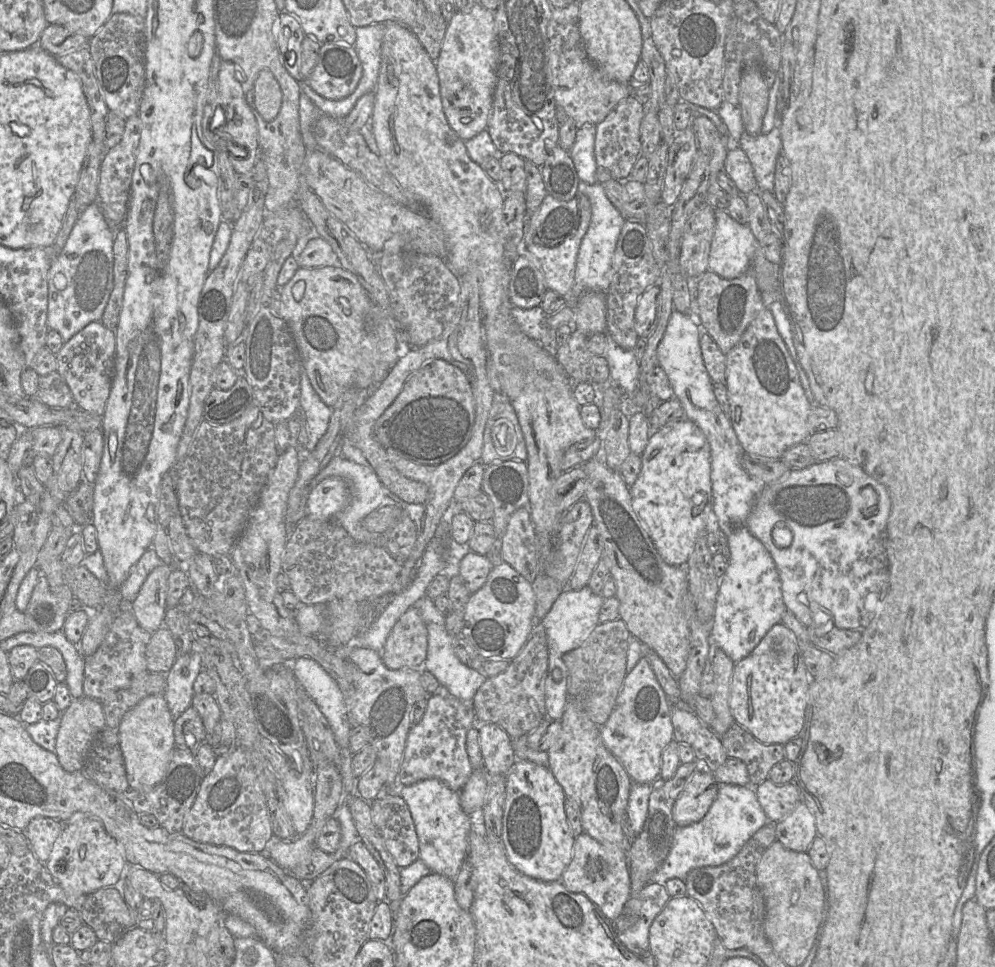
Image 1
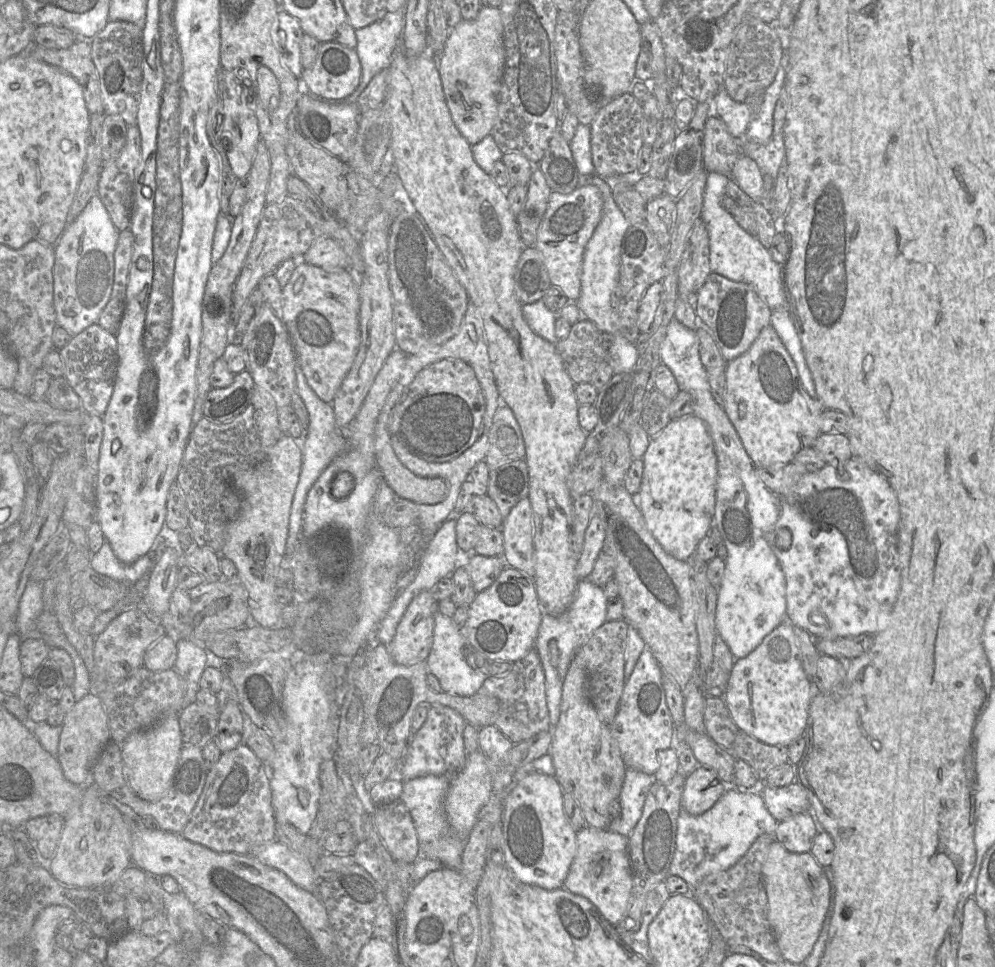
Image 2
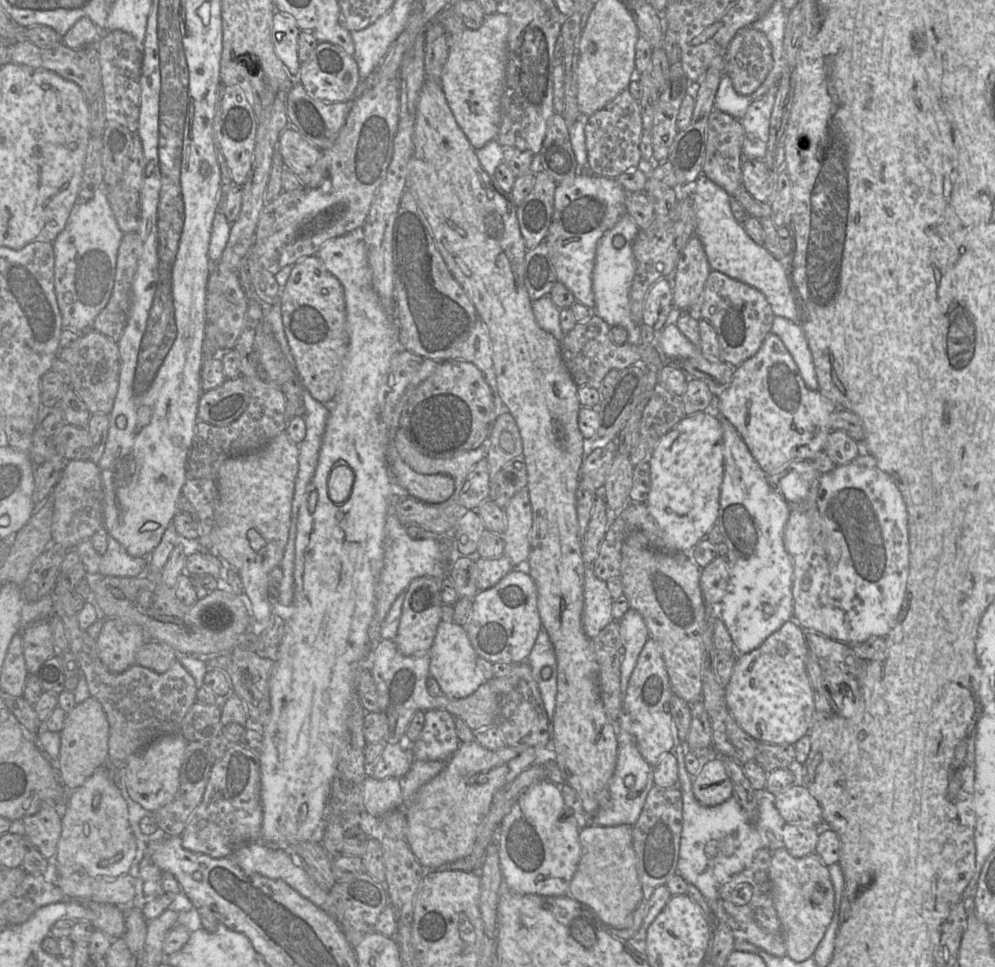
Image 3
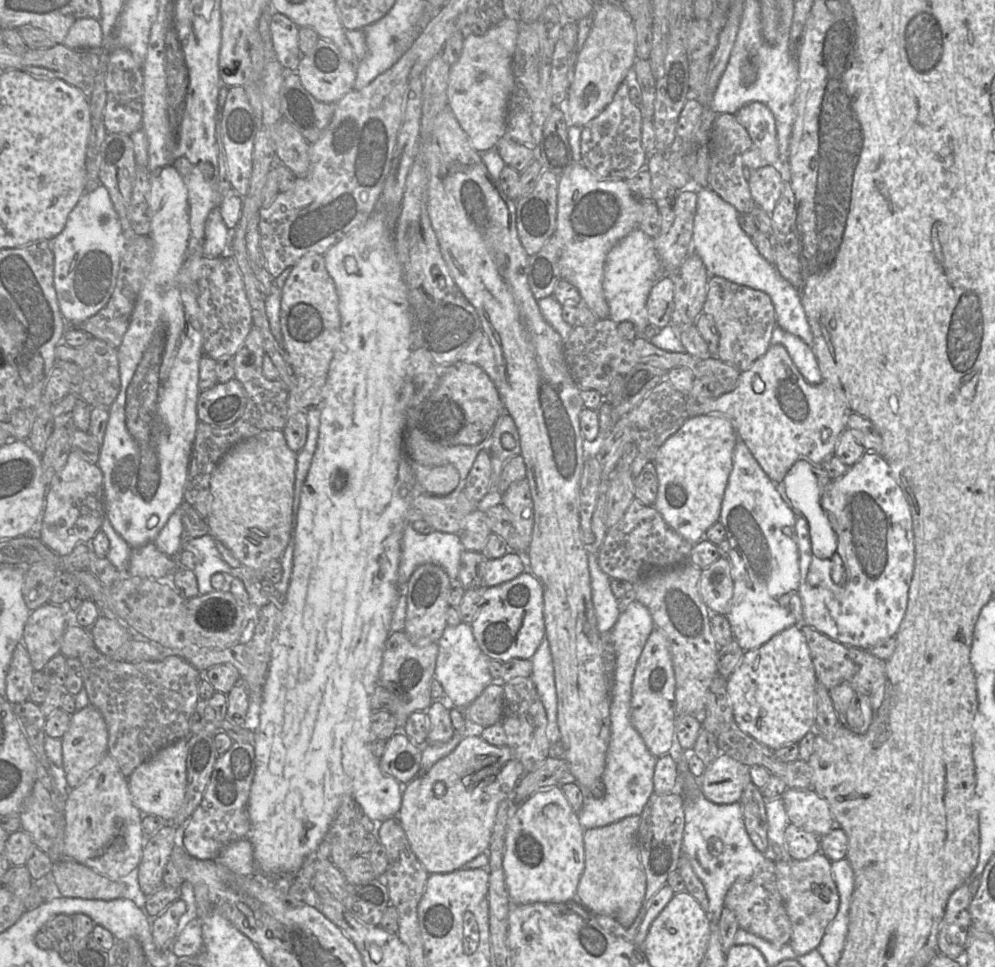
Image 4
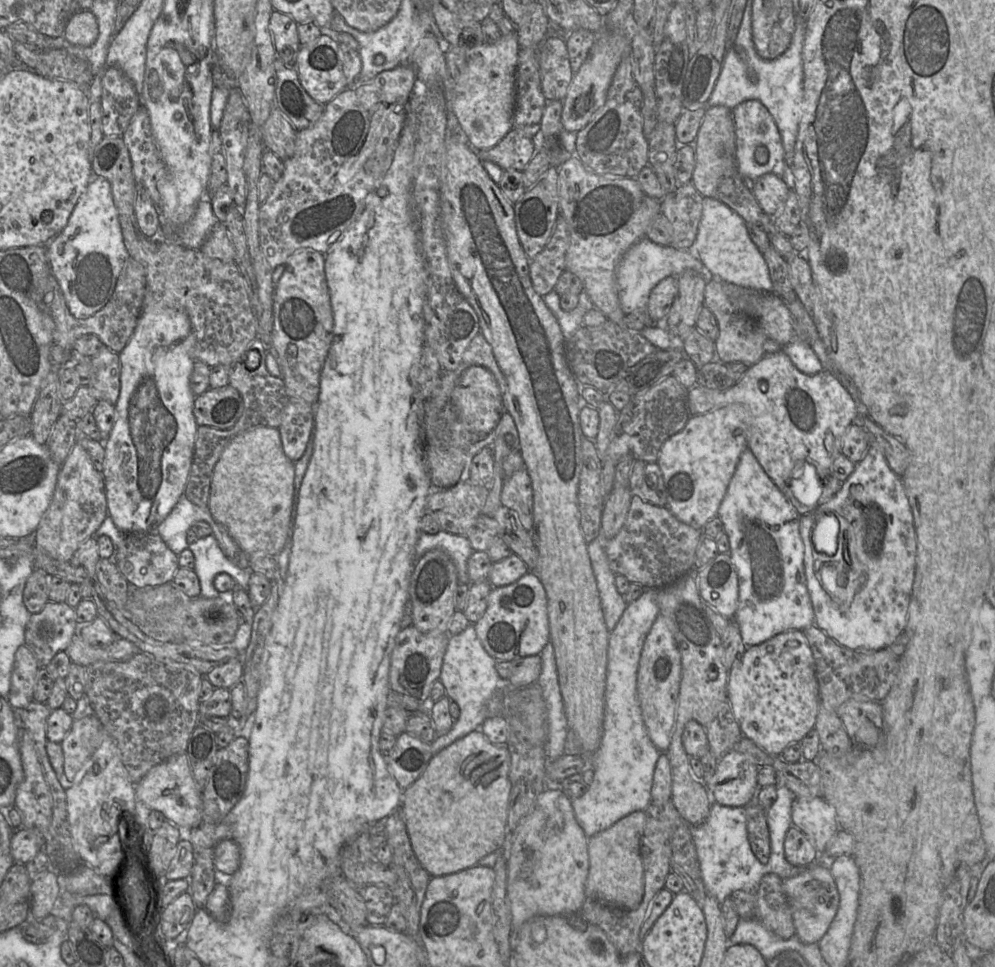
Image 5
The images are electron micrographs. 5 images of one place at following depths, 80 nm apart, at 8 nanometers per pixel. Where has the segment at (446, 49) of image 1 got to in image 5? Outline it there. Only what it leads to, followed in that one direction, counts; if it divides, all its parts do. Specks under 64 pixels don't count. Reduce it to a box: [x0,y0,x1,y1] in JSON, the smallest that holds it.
[450,33,519,150]

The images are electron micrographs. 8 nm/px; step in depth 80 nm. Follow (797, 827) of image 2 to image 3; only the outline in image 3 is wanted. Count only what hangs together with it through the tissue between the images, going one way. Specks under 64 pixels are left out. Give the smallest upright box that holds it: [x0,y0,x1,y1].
[782,823,820,857]

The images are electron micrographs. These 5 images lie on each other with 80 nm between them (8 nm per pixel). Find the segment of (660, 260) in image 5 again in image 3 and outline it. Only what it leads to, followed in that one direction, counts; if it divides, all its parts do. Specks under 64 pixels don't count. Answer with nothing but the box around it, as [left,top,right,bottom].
[592,214,640,344]

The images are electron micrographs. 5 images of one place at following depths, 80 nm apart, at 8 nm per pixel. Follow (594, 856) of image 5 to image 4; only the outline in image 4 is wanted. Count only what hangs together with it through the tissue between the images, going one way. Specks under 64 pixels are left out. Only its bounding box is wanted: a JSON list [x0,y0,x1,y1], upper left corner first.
[576,815,646,927]

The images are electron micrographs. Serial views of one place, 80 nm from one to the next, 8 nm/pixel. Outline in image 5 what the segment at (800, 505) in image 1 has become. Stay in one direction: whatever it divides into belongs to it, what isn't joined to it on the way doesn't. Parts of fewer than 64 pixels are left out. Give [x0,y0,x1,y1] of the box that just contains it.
[800,445,916,651]

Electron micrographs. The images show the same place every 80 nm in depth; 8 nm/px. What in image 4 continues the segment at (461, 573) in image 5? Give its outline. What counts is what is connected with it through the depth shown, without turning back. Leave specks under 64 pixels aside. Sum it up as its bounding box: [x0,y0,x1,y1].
[399,524,464,587]

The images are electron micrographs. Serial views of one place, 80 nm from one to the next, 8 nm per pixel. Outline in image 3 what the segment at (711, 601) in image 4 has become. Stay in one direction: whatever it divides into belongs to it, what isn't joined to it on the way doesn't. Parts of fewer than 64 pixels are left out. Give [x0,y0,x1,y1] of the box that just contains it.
[700,557,729,607]

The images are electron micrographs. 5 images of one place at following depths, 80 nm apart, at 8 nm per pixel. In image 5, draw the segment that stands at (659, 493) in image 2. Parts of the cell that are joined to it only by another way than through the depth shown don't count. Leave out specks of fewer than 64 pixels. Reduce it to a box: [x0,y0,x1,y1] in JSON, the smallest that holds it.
[657,403,750,529]

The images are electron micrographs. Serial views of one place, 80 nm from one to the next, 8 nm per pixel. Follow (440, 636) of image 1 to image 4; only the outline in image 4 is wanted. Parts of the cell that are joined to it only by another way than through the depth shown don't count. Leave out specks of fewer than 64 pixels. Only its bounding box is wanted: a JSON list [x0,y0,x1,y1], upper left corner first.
[435,622,494,711]

